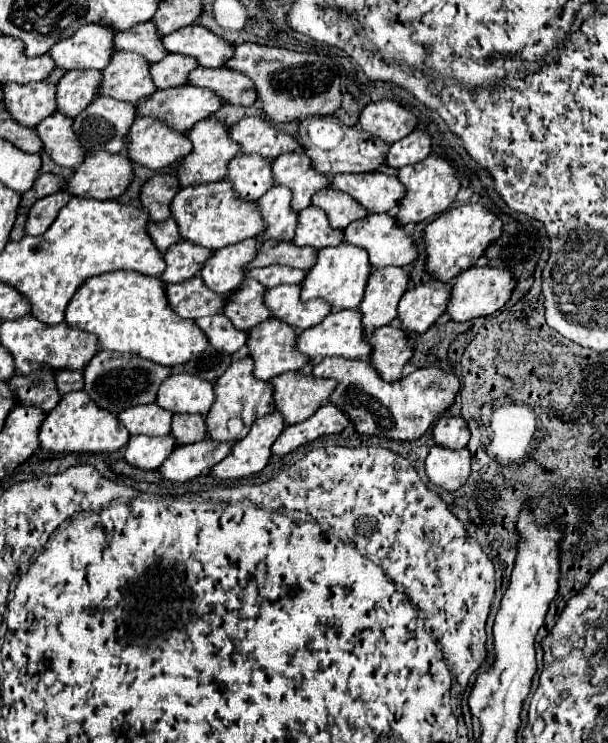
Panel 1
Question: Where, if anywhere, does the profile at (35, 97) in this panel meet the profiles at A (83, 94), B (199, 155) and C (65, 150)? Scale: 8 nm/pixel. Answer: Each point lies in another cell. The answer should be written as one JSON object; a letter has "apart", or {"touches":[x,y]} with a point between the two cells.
{"A":{"touches":[55,98]},"B":"apart","C":{"touches":[44,117]}}

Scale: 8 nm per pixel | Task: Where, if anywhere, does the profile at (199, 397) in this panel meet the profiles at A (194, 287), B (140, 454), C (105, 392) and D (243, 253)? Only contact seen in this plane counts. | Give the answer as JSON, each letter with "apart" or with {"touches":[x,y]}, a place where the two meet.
{"A":"apart","B":"apart","C":{"touches":[159,386]},"D":"apart"}

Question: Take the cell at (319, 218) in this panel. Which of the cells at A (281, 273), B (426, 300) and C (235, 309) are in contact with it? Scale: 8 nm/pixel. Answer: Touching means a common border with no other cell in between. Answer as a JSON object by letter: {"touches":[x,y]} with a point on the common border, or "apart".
{"A":"apart","B":"apart","C":"apart"}

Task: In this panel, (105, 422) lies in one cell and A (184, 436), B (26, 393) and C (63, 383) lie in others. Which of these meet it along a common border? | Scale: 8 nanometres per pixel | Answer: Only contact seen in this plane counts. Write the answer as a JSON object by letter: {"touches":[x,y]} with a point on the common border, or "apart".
{"A":"apart","B":{"touches":[55,406]},"C":{"touches":[72,391]}}

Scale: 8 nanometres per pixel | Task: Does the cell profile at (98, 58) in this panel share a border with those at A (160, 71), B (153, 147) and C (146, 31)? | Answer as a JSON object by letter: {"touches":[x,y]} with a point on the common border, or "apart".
{"A":"apart","B":"apart","C":{"touches":[112,41]}}

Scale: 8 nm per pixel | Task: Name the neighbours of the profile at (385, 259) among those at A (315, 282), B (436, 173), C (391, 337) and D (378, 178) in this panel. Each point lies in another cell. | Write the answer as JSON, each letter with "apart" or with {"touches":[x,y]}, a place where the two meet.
{"A":{"touches":[364,250]},"B":{"touches":[394,221]},"C":"apart","D":{"touches":[379,212]}}

